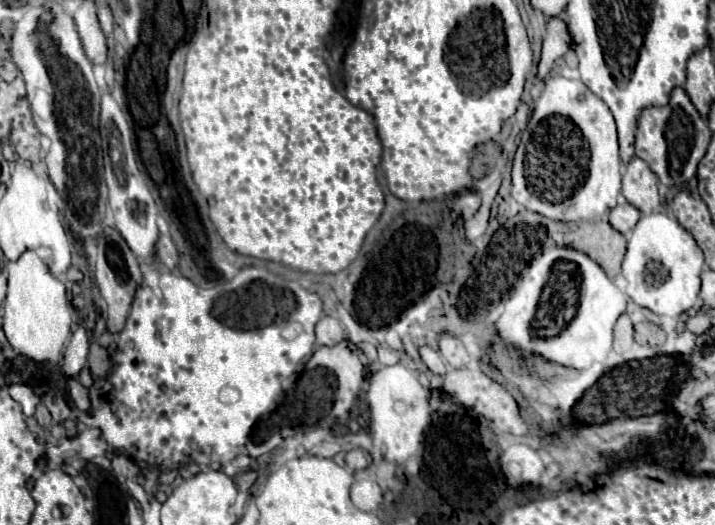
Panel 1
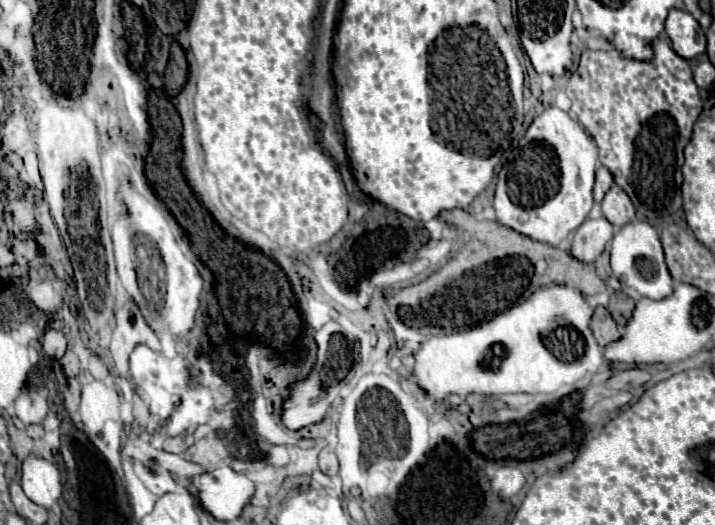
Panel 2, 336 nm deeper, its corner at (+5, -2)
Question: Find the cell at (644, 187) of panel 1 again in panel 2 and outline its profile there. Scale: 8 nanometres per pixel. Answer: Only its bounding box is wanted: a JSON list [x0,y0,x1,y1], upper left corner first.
[602,185,636,229]

